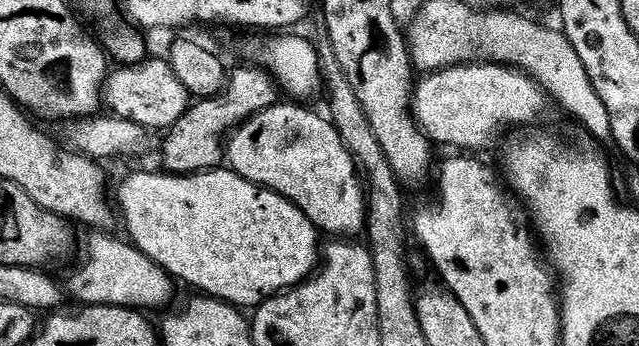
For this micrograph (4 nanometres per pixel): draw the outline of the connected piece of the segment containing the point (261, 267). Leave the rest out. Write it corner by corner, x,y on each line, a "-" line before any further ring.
228,168
198,170
190,174
158,173
137,170
127,175
117,186
115,206
120,221
121,218
125,221
124,233
128,241
174,279
182,278
202,295
212,295
238,308
253,308
270,294
294,286
314,273
319,262
319,231
298,206
274,190
249,182

